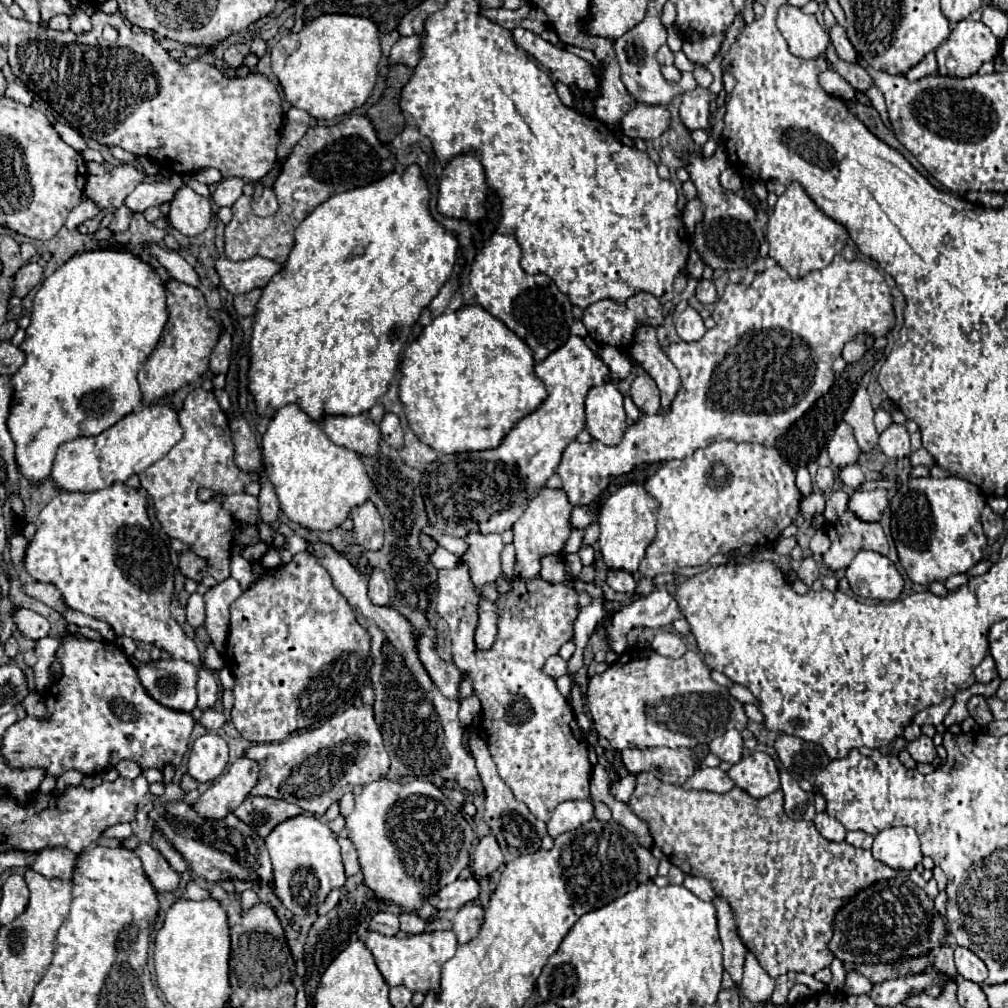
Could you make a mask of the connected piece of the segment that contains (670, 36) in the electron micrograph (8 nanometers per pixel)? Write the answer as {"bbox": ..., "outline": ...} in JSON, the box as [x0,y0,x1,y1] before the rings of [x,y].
{"bbox":[667,25,683,53],"outline":[[[672,25],[667,29],[667,45],[670,47],[673,53],[676,53],[682,49],[683,40],[678,34],[676,27]]]}

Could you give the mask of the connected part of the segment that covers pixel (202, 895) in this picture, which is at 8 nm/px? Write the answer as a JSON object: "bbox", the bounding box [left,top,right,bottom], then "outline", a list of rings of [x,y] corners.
{"bbox":[182,880,209,901],"outline":[[[191,880],[188,883],[187,888],[182,897],[184,899],[201,901],[204,899],[208,899],[209,896],[209,891],[199,887],[194,880]]]}

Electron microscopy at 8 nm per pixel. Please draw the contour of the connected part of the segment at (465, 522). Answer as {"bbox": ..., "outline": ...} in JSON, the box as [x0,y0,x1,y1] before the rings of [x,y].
{"bbox":[420,337,608,537],"outline":[[[570,337],[564,347],[534,367],[536,377],[546,387],[546,399],[540,407],[522,417],[496,449],[470,451],[456,455],[438,455],[420,481],[420,491],[430,525],[452,537],[466,537],[470,531],[504,533],[528,507],[528,499],[556,471],[564,449],[584,429],[582,411],[590,387],[608,381],[608,367],[596,357],[582,337]]]}

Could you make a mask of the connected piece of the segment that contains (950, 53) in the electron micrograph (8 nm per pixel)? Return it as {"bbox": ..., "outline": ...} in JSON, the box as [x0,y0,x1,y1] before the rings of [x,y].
{"bbox":[936,19,998,77],"outline":[[[964,19],[954,25],[948,39],[936,49],[938,73],[952,77],[974,75],[984,61],[998,55],[998,49],[998,39],[982,21]]]}

